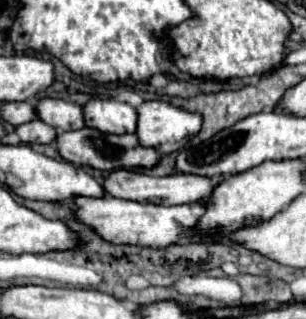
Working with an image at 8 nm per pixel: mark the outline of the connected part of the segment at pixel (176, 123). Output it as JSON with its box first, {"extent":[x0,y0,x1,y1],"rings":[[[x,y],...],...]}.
{"extent":[137,100,201,154],"rings":[[[149,100],[137,106],[137,138],[139,144],[145,148],[155,148],[159,154],[171,154],[181,150],[201,128],[201,116],[195,112],[187,112],[181,108],[175,108],[161,100]]]}

